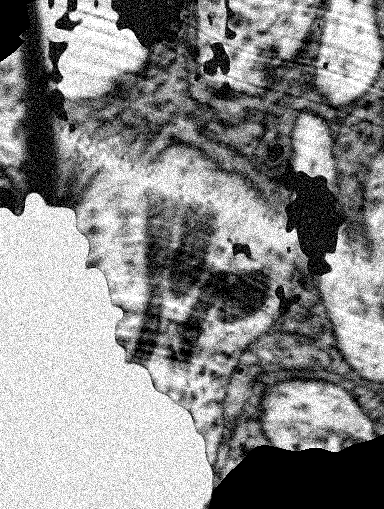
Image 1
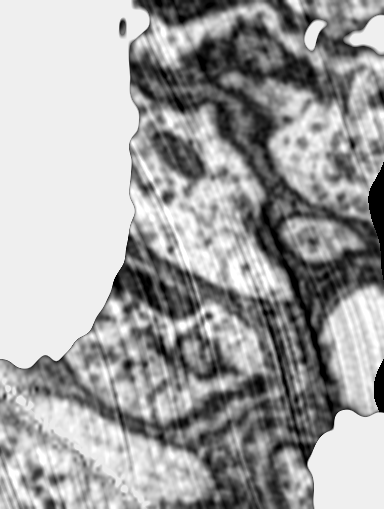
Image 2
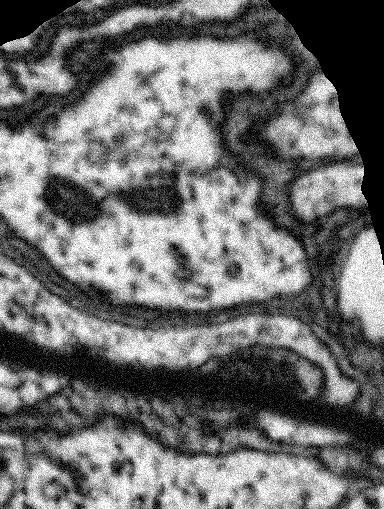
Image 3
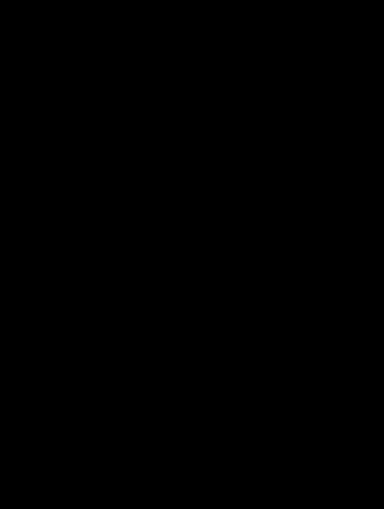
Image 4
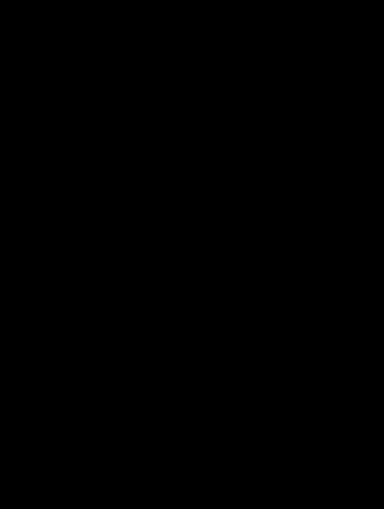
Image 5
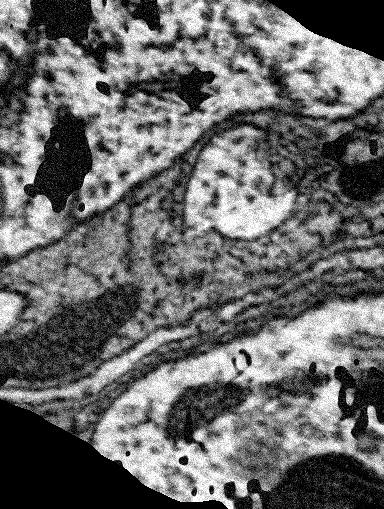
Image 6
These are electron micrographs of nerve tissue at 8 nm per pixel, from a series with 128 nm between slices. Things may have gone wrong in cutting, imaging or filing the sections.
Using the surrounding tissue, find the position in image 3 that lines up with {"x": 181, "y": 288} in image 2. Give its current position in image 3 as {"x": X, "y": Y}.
{"x": 175, "y": 335}

